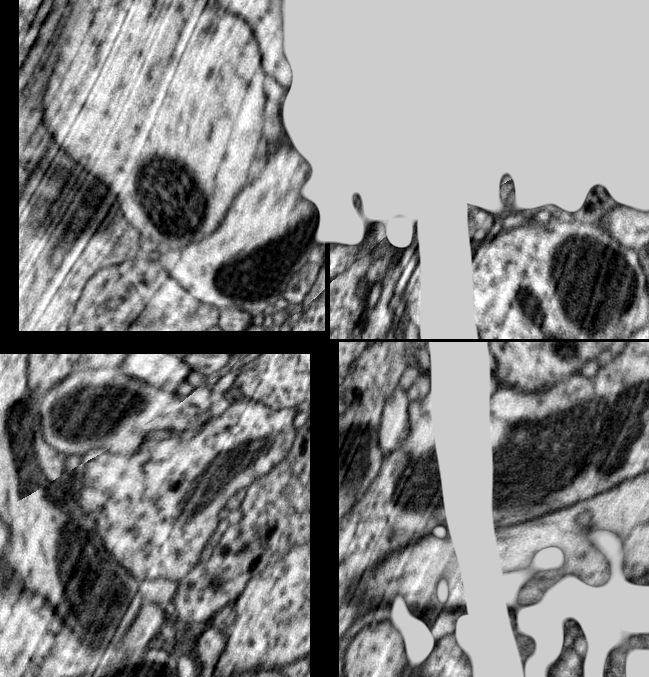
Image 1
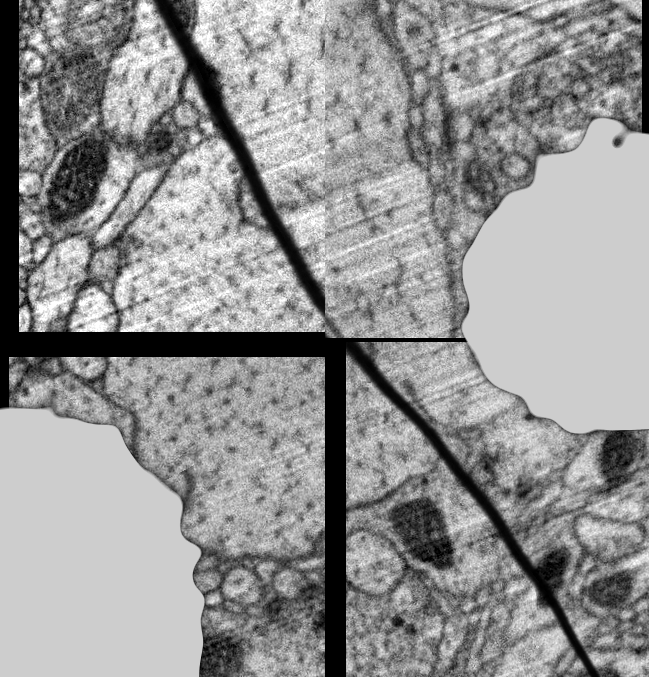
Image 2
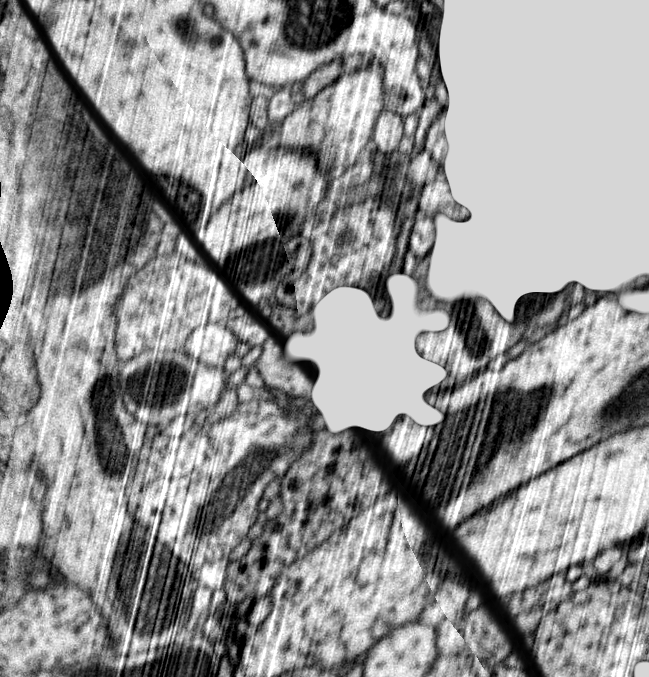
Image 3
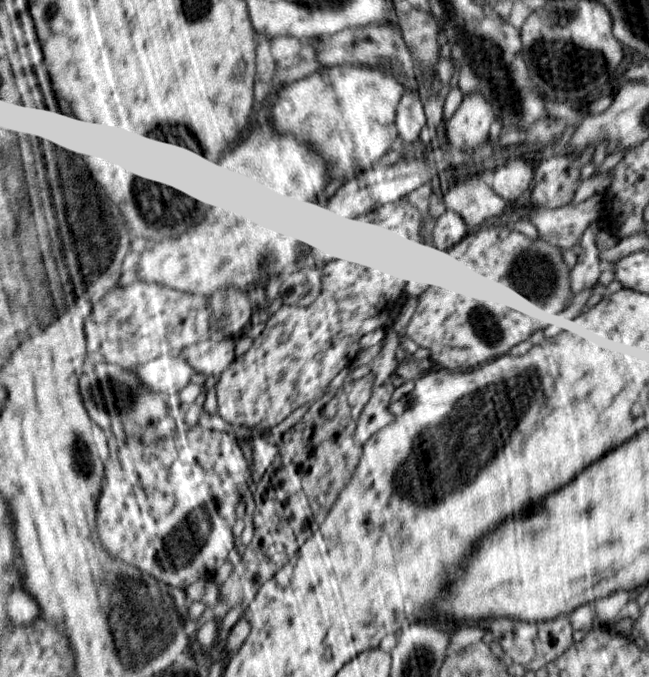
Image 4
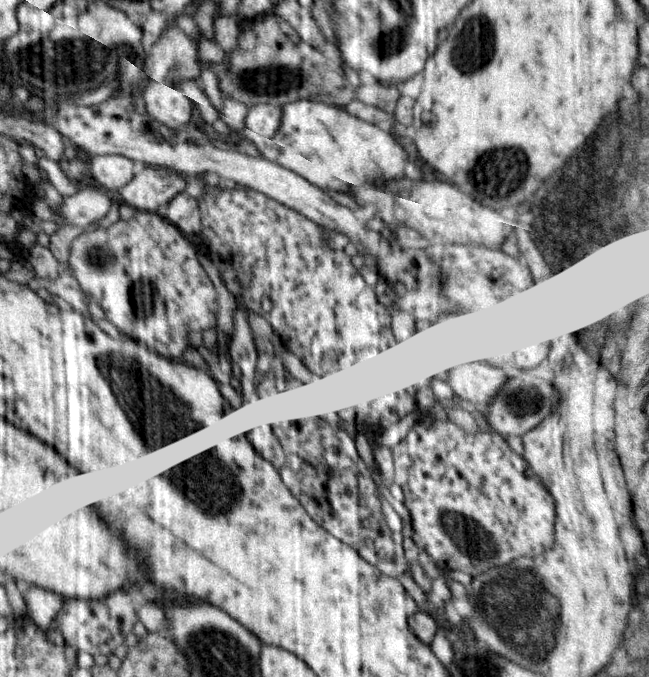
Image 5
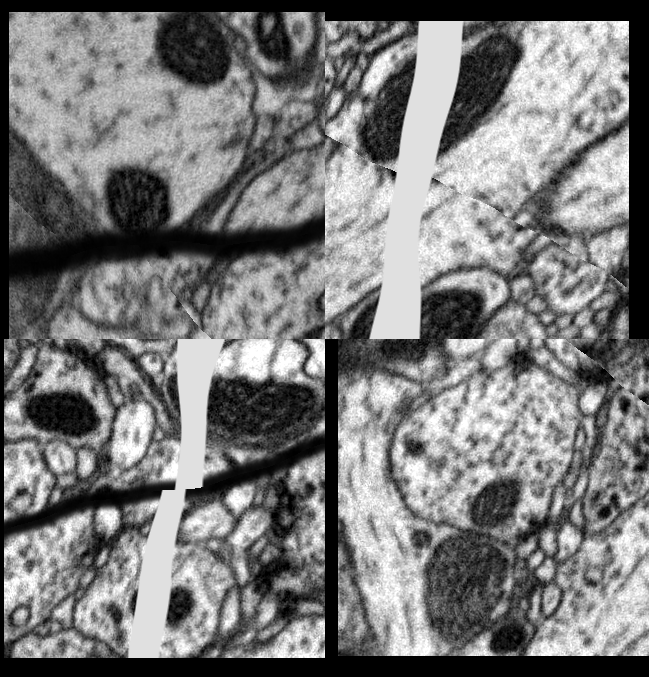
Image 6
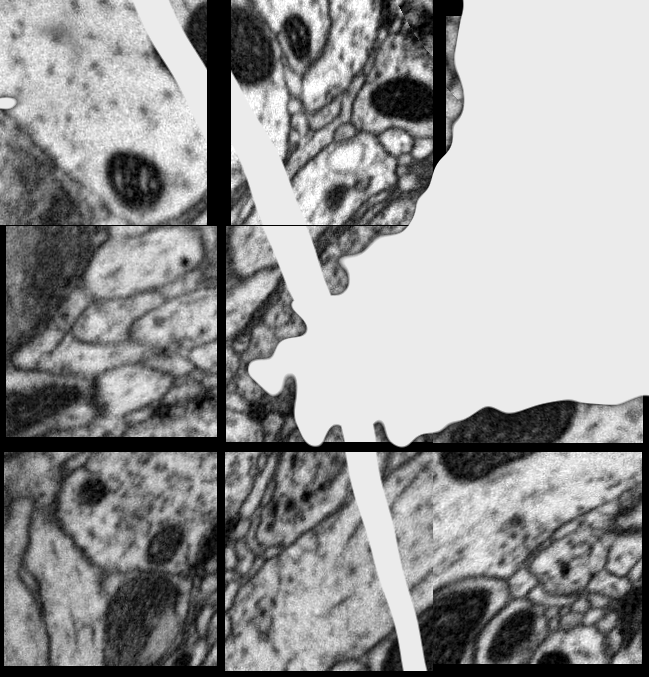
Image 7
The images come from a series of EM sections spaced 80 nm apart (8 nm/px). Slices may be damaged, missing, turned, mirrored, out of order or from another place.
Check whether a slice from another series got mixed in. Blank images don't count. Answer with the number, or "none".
2

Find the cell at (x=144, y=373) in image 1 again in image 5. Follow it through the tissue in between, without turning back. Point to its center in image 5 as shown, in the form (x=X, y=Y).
(x=474, y=381)

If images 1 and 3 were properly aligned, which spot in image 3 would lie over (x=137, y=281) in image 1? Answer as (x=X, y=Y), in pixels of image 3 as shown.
(x=168, y=272)

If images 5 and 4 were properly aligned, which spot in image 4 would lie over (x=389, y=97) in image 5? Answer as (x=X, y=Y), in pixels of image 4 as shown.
(x=279, y=47)

